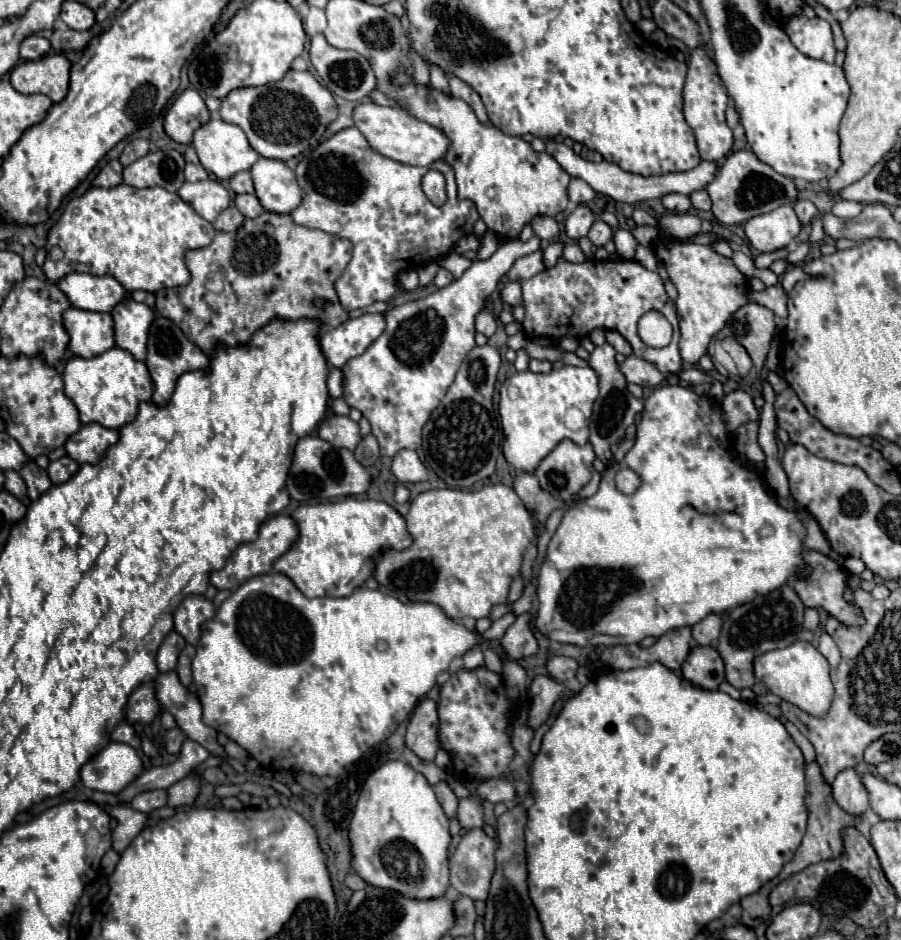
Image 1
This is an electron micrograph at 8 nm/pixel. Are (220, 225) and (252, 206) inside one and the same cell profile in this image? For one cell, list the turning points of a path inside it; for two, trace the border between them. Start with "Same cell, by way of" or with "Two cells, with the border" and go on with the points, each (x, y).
Two cells, with the border (233, 203), (237, 206), (237, 209), (239, 209), (239, 211), (241, 211), (241, 213), (246, 218)

